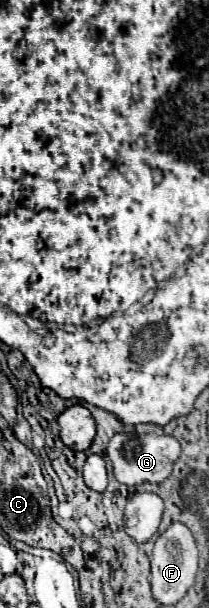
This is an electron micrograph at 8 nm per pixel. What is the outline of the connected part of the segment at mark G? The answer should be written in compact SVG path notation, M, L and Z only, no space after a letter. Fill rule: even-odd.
M123 431L115 433L107 445L107 457L113 463L113 473L119 483L125 483L129 487L141 485L141 483L161 483L165 477L171 475L175 461L181 455L181 445L175 437L169 435L137 435L135 431Z

